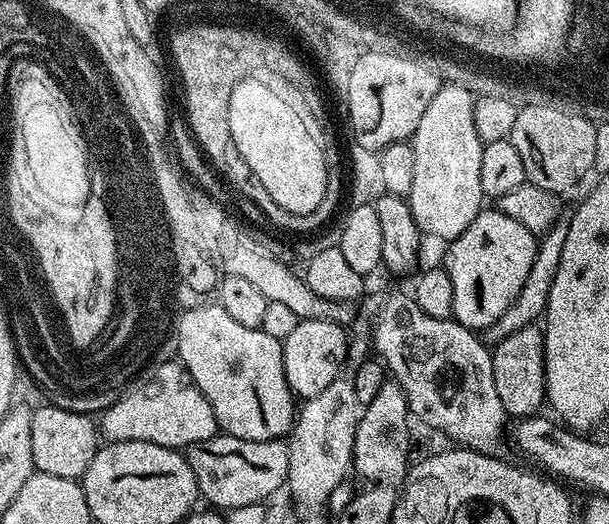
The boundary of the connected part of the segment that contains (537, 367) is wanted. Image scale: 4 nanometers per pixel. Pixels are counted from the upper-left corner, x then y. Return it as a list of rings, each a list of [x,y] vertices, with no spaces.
[[[535,323],[528,327],[520,327],[520,331],[513,332],[512,335],[508,335],[508,339],[493,346],[492,376],[496,383],[496,395],[500,395],[500,403],[504,403],[507,418],[533,417],[541,414],[547,404],[545,338],[543,326]]]

